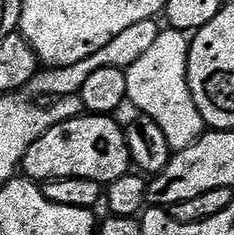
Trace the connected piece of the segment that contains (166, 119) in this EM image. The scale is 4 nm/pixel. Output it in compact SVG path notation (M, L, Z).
M167 27L159 32L153 47L149 47L149 51L145 51L145 55L141 55L141 59L137 59L137 63L133 63L125 70L127 75L127 99L137 105L142 116L153 119L153 122L161 127L172 151L189 147L198 137L203 136L205 132L203 116L201 111L197 111L197 103L193 103L193 95L191 94L189 79L187 78L190 50L191 42L188 34L182 33L179 29Z

